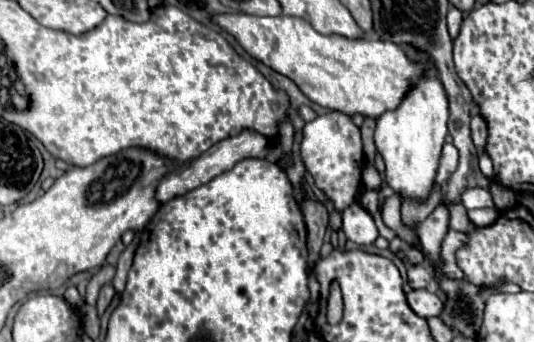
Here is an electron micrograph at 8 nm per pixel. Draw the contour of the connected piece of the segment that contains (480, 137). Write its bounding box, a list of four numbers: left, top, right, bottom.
[472,114,488,154]

